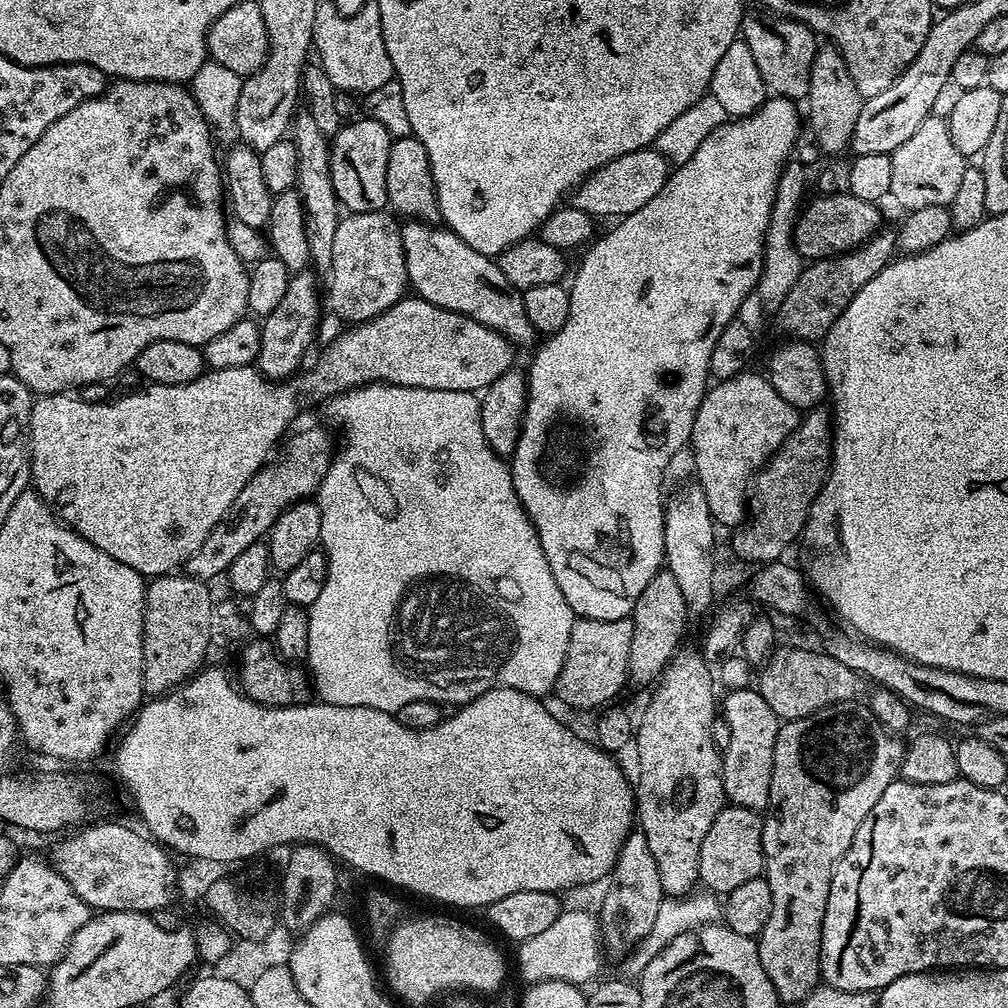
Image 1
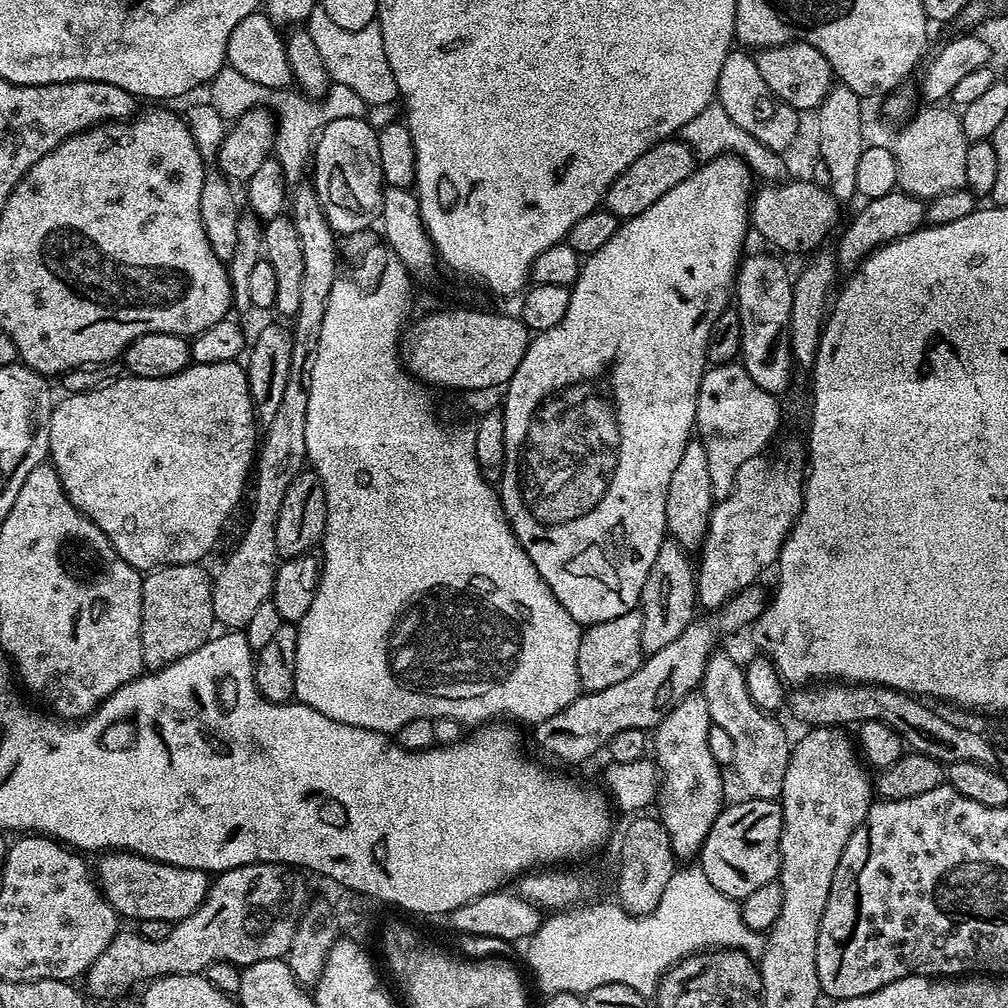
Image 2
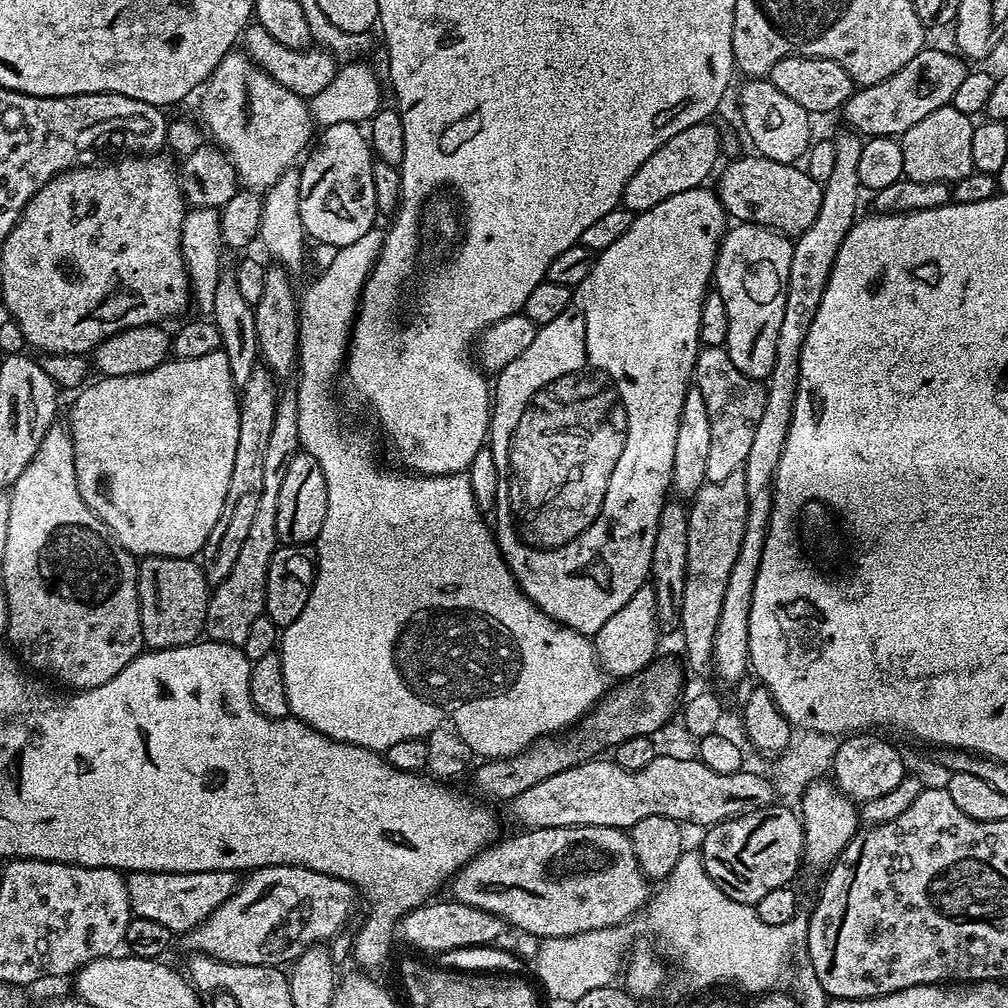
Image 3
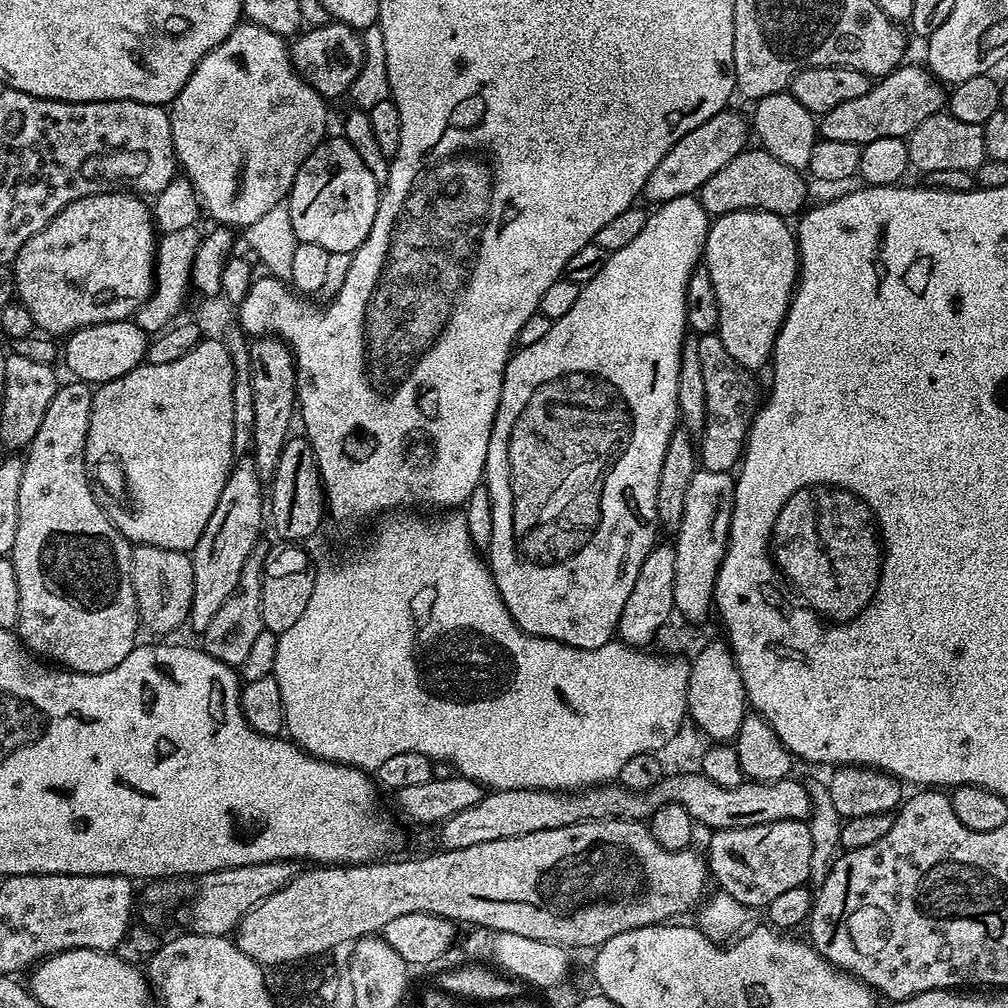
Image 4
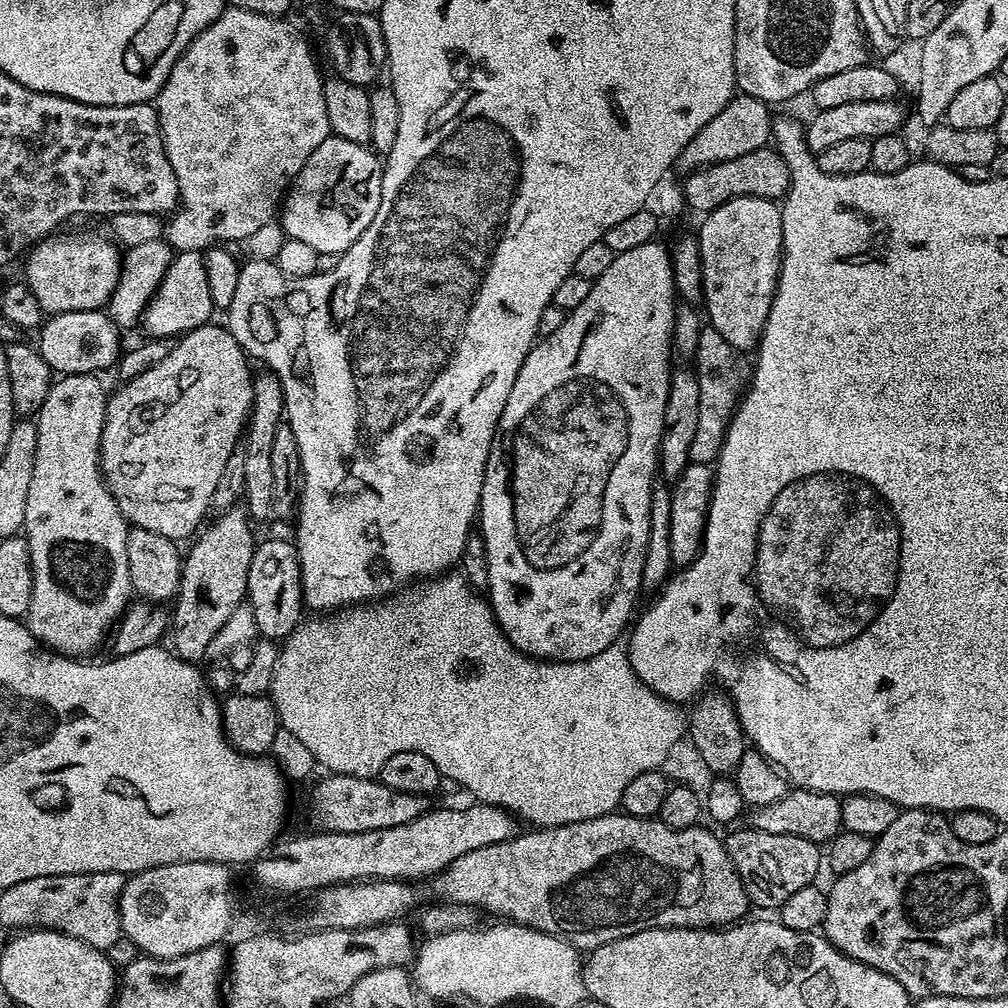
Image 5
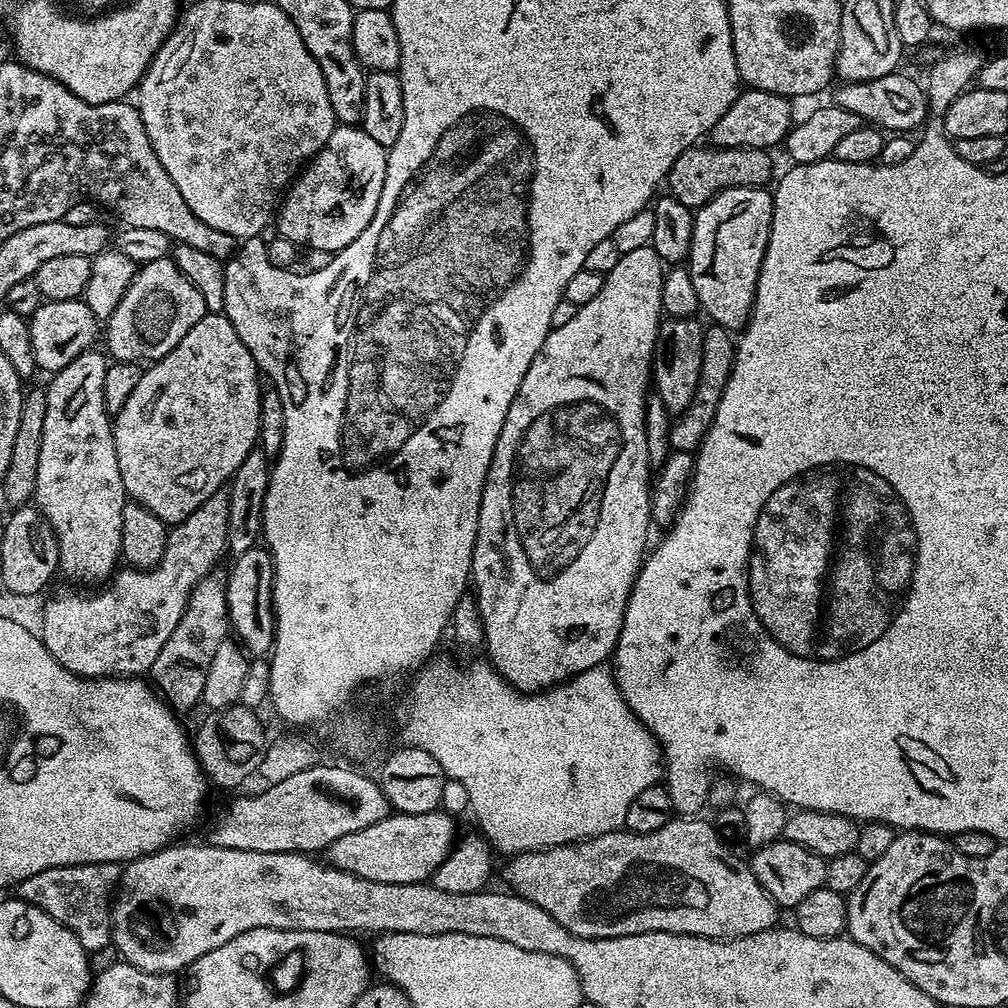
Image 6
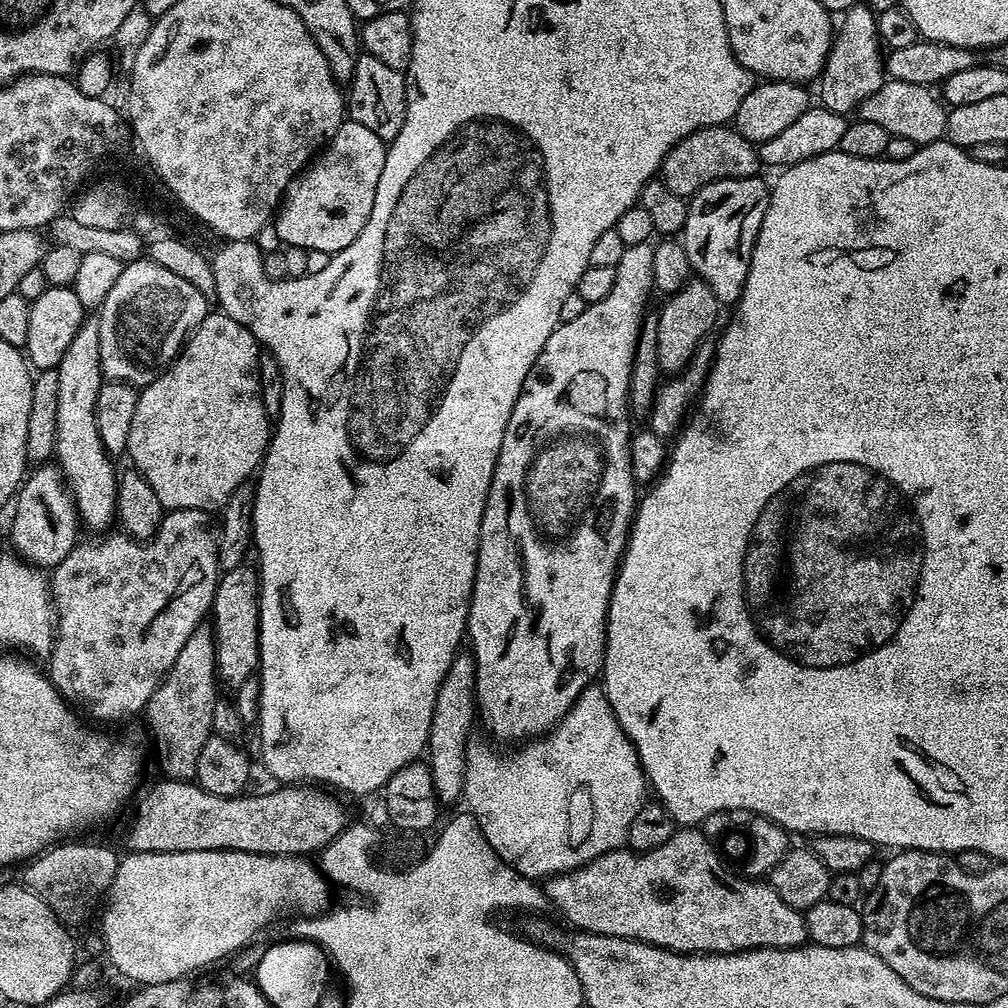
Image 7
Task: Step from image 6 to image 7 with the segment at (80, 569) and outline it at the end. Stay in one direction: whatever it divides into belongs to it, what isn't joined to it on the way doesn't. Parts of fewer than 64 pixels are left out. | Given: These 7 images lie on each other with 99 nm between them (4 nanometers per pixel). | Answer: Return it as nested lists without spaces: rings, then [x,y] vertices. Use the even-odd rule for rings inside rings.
[[[86,318],[78,334],[74,334],[74,342],[66,346],[66,354],[62,354],[60,363],[55,367],[58,374],[58,434],[54,460],[76,502],[76,510],[83,527],[85,524],[86,527],[93,528],[93,533],[96,534],[103,533],[109,527],[107,524],[116,520],[118,479],[118,468],[112,465],[115,464],[113,457],[102,446],[102,438],[98,438],[96,403],[102,383],[99,325],[99,319]]]

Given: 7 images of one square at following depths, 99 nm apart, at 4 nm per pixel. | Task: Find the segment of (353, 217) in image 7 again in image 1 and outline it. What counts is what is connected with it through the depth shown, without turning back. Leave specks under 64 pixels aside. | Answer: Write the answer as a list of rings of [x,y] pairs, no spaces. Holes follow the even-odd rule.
[[[356,118],[345,123],[336,131],[335,136],[331,137],[330,178],[341,209],[348,212],[385,211],[388,202],[386,158],[390,154],[392,141],[386,127],[367,118]]]

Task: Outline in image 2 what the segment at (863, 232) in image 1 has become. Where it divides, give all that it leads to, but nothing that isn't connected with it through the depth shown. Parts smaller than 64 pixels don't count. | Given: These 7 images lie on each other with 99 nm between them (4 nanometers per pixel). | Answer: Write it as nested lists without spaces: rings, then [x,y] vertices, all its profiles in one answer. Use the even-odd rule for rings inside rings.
[[[788,178],[779,183],[761,183],[752,193],[750,201],[750,224],[764,240],[769,240],[781,253],[804,252],[811,254],[821,247],[820,244],[832,231],[837,231],[836,223],[840,220],[841,201],[837,200],[828,189],[813,184],[811,180],[793,180]]]

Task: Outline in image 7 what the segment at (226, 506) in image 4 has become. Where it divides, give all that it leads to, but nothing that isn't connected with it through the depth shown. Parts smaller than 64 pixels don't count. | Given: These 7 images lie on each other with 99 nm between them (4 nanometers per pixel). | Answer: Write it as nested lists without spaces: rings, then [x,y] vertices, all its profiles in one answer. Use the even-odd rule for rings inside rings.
[[[201,626],[186,638],[186,646],[174,658],[174,666],[164,675],[164,681],[148,700],[146,717],[152,740],[156,743],[156,760],[170,780],[191,781],[196,774],[198,754],[212,737],[214,706],[218,699],[216,675],[216,637],[211,627]]]

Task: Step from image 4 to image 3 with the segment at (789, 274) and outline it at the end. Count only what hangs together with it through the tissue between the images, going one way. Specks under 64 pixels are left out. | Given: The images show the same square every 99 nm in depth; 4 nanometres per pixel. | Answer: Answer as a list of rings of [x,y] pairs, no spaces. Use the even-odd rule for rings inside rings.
[[[736,222],[725,231],[716,255],[714,290],[722,294],[722,302],[726,302],[726,318],[730,322],[730,330],[726,330],[726,347],[730,362],[734,362],[734,366],[738,366],[742,374],[761,382],[767,381],[770,370],[774,370],[778,329],[782,327],[782,313],[786,310],[786,286],[790,278],[792,245],[793,241],[789,237],[782,232],[775,232],[773,228]]]

